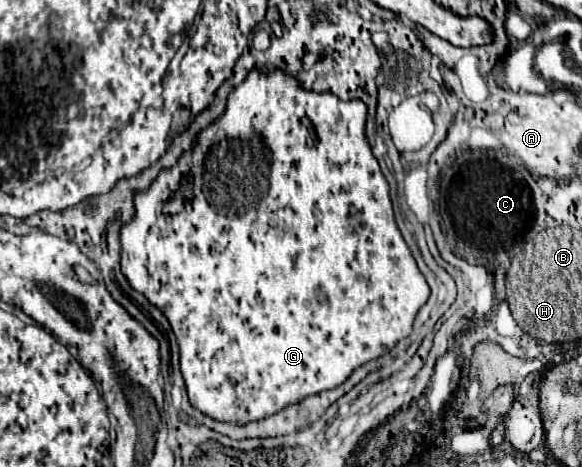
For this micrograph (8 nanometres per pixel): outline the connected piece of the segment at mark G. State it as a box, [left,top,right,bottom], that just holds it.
[119,69,431,425]

